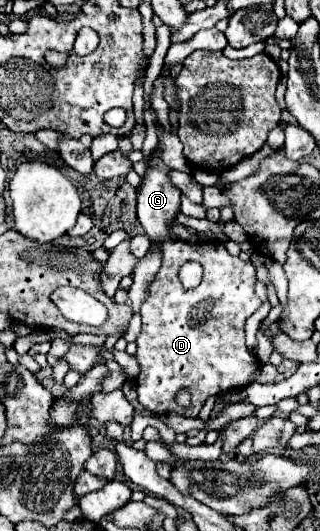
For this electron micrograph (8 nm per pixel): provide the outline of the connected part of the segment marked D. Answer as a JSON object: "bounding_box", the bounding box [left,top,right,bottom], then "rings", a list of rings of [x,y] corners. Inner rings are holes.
{"bounding_box":[135,241,261,417],"rings":[[[167,241],[161,249],[163,265],[141,305],[143,331],[135,353],[141,371],[135,379],[135,391],[139,403],[151,413],[165,415],[175,411],[185,417],[197,417],[207,397],[245,387],[259,365],[245,345],[243,331],[247,317],[261,307],[261,299],[253,291],[255,267],[251,261],[229,255],[219,241]],[[187,261],[199,261],[203,267],[203,281],[195,289],[183,289],[177,279],[181,265]],[[179,389],[191,393],[189,407],[177,405],[175,395]]]}

